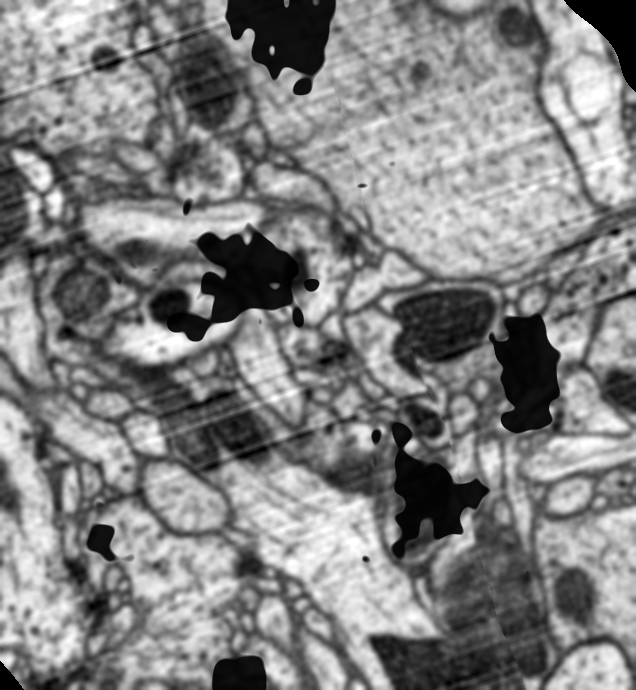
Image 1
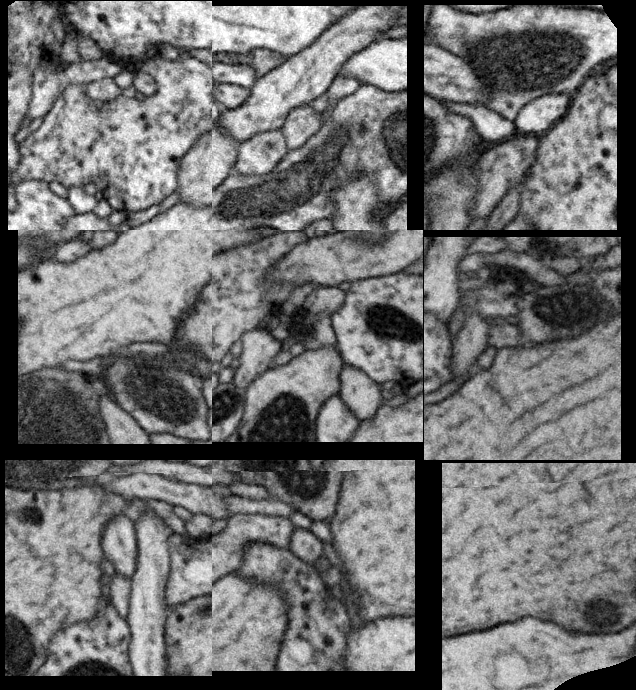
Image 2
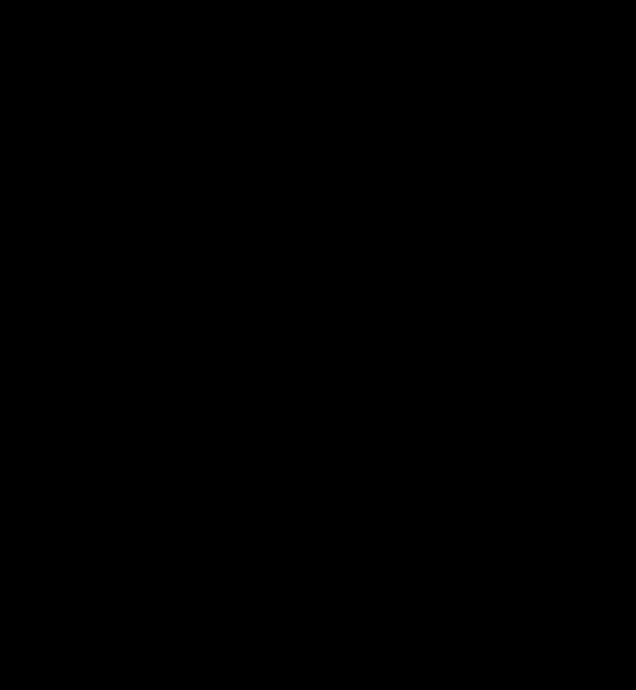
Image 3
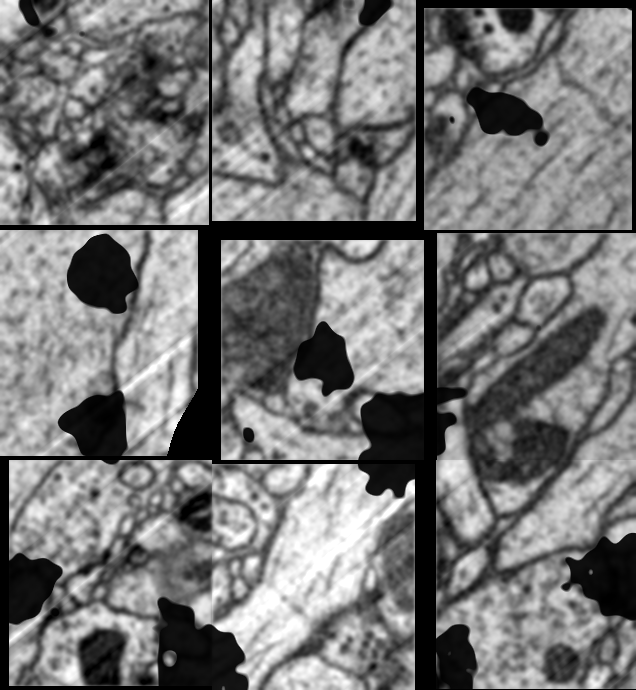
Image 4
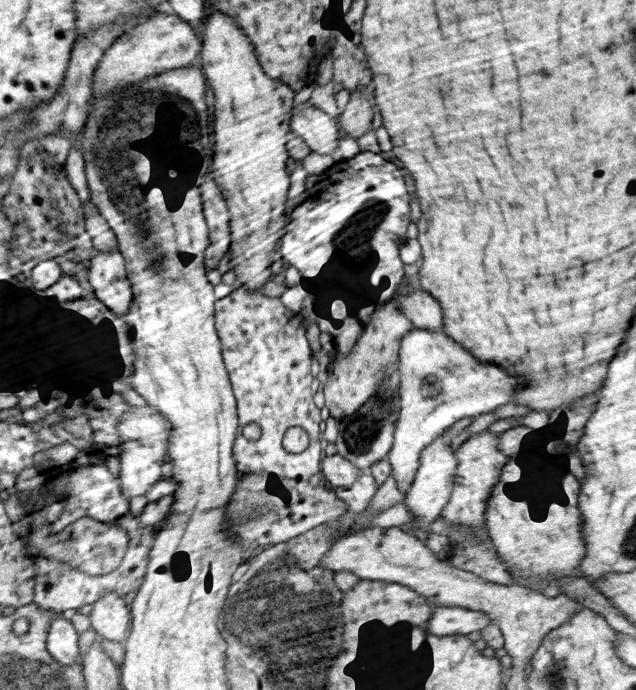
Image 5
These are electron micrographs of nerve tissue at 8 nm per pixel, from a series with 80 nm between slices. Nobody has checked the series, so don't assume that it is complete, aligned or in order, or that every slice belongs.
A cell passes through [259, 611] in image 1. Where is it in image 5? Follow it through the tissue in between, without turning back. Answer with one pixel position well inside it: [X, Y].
[145, 433]

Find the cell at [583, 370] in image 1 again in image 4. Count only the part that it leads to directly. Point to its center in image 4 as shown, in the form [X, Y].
[340, 15]

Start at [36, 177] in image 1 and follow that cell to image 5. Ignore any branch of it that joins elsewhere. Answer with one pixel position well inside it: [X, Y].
[188, 0]

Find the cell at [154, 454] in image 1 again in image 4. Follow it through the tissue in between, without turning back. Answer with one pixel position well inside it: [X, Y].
[546, 295]

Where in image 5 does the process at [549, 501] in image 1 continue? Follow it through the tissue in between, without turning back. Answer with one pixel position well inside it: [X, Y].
[447, 620]

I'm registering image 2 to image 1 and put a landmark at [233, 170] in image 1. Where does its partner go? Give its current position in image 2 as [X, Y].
[491, 314]

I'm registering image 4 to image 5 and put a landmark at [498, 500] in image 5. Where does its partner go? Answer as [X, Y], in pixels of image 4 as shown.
[340, 71]

